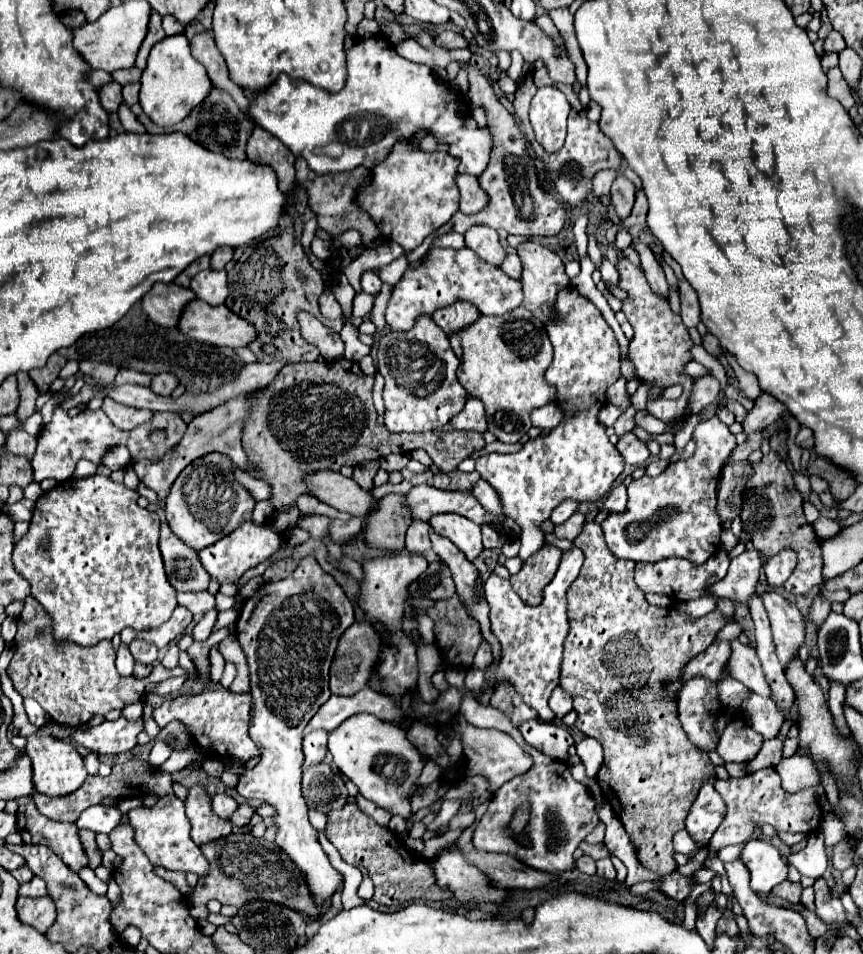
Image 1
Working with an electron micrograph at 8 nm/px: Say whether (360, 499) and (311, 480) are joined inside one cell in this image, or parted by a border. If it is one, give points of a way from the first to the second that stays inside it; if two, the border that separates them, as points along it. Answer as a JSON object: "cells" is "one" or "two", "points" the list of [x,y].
{"cells":"one","points":[[335,486]]}

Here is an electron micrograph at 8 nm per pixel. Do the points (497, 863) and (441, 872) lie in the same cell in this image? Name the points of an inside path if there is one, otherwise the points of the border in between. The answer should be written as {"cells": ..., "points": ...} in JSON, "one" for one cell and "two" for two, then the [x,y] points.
{"cells":"two","points":[[452,847],[463,855],[465,859],[474,864],[474,866],[477,866],[484,874],[487,874],[493,885],[505,889]]}

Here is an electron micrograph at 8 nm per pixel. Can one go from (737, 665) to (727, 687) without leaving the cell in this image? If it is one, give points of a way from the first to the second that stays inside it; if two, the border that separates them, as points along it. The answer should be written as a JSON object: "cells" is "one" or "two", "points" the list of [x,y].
{"cells":"two","points":[[725,675],[731,676],[732,678],[739,680],[740,682],[742,682],[742,684],[744,684],[744,686],[747,686],[751,691]]}

